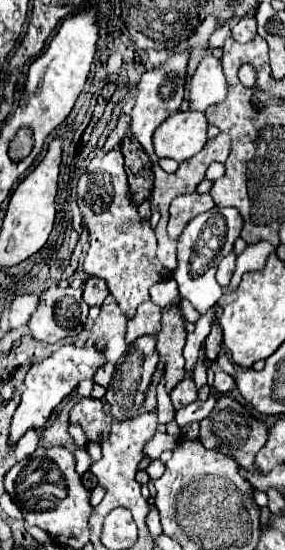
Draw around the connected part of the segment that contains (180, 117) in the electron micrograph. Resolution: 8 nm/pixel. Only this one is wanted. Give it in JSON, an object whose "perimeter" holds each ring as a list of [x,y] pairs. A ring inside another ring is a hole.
{"perimeter":[[[177,111],[163,121],[155,135],[155,153],[159,157],[171,157],[179,163],[199,153],[207,141],[209,121],[201,111]]]}

